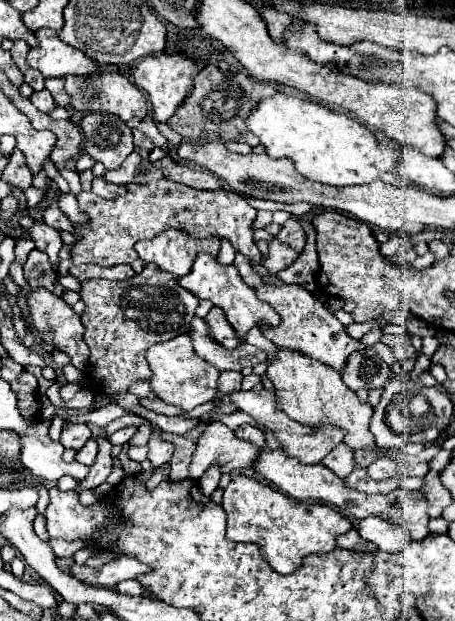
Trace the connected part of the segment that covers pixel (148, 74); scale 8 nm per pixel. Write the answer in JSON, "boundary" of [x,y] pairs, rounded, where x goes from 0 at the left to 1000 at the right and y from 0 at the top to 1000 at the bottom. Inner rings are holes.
{"boundary":[[[343,87],[343,90],[321,90],[308,97],[308,103],[299,106],[295,113],[295,135],[303,142],[312,142],[330,164],[334,164],[334,193],[347,200],[347,196],[365,196],[382,180],[387,174],[409,161],[409,155],[418,155],[422,148],[422,129],[426,122],[440,116],[440,103],[409,93],[409,90],[396,90],[396,87]]]}

